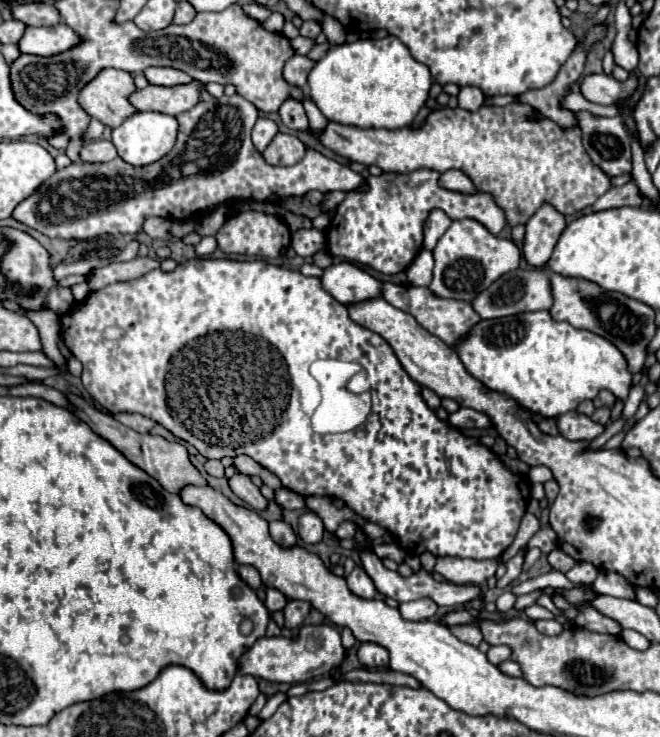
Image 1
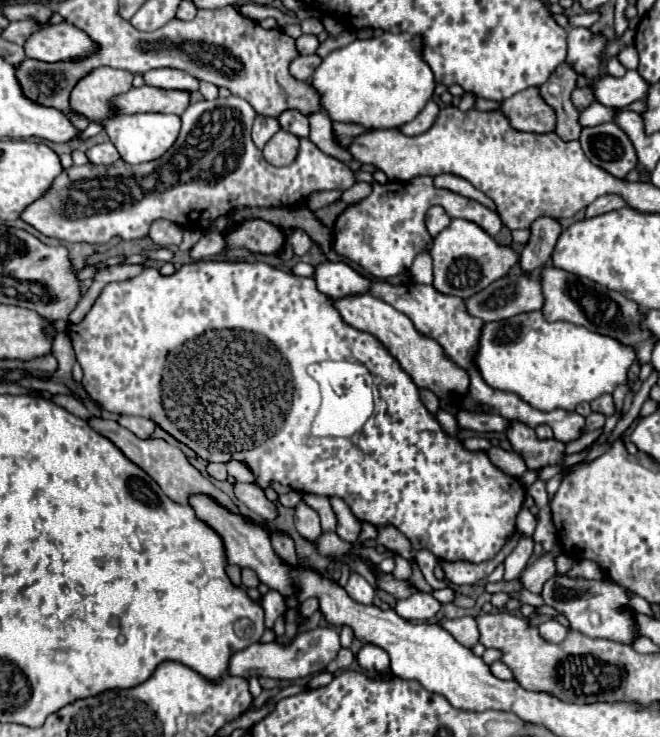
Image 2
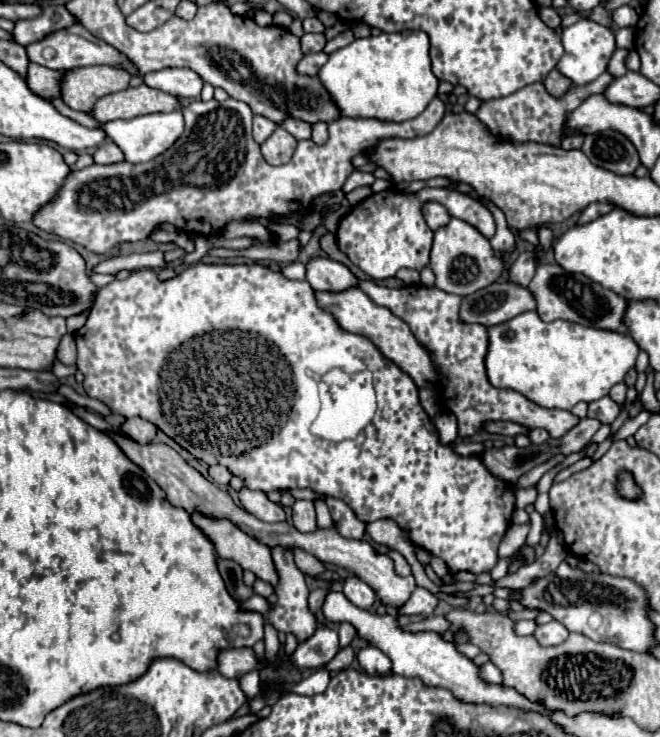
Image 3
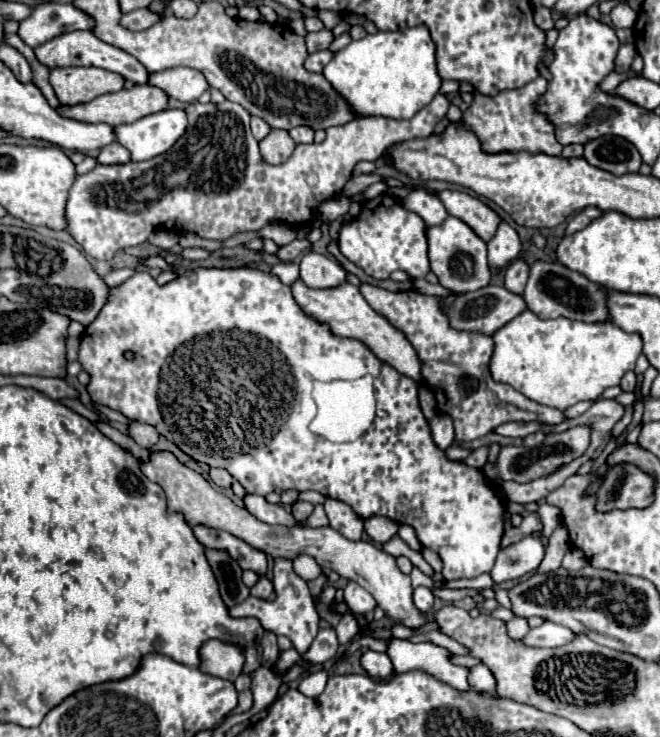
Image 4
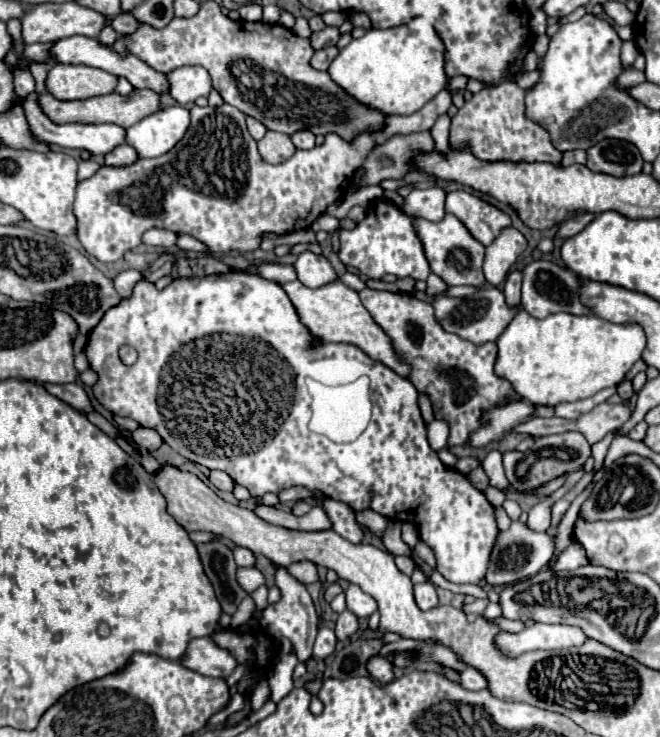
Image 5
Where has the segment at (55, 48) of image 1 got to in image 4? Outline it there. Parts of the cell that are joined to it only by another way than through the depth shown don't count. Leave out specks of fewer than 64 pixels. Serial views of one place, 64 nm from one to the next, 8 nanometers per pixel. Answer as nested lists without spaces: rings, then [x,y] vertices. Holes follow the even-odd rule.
[[[76,30],[76,32],[68,32],[64,36],[58,36],[56,40],[50,40],[48,44],[42,44],[38,48],[34,48],[34,54],[36,58],[48,66],[48,68],[62,68],[62,66],[96,66],[96,68],[104,68],[104,70],[110,70],[110,72],[116,72],[120,74],[122,78],[126,80],[132,80],[134,84],[142,86],[142,84],[148,84],[148,78],[150,78],[150,72],[134,58],[130,56],[128,52],[116,48],[116,46],[110,46],[102,40],[98,40],[92,32],[84,32],[84,30]]]

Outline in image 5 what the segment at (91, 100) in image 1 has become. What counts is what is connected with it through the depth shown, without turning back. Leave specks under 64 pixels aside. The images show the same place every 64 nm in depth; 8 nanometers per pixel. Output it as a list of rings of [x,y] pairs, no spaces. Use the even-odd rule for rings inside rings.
[[[56,62],[46,76],[46,90],[58,100],[84,100],[100,94],[110,94],[114,86],[116,76],[84,64]]]

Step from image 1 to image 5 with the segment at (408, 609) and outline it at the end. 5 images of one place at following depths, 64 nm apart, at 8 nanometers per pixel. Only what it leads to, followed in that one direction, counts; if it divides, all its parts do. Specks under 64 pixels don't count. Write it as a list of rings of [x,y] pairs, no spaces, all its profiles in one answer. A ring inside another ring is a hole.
[[[420,582],[414,586],[414,596],[416,596],[416,604],[420,610],[432,610],[438,606],[438,592],[436,592],[436,584],[432,582]]]

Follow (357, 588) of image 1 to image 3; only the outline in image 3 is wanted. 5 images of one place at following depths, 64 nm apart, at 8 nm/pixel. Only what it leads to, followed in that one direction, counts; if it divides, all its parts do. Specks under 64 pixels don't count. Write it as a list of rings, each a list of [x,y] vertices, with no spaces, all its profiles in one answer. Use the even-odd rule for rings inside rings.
[[[350,576],[350,578],[346,580],[342,592],[344,592],[344,596],[346,596],[354,606],[358,606],[358,608],[362,608],[362,610],[370,610],[372,604],[376,602],[374,592],[372,592],[362,580],[358,580],[356,576]]]

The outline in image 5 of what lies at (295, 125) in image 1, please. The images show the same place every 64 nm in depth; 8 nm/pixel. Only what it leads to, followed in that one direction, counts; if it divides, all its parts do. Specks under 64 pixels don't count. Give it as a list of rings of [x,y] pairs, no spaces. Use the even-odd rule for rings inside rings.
[[[300,130],[300,132],[296,132],[294,136],[292,136],[292,142],[294,142],[294,146],[298,148],[298,150],[310,150],[312,146],[314,146],[314,134],[312,132],[308,132],[308,130]]]

